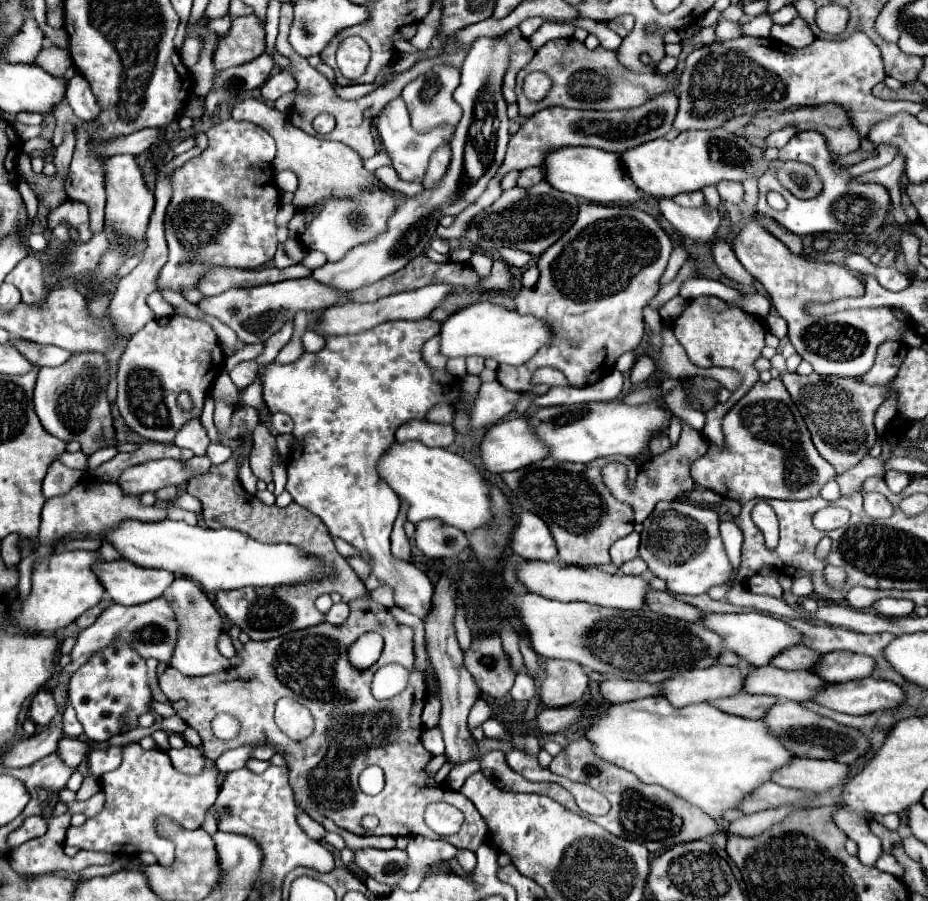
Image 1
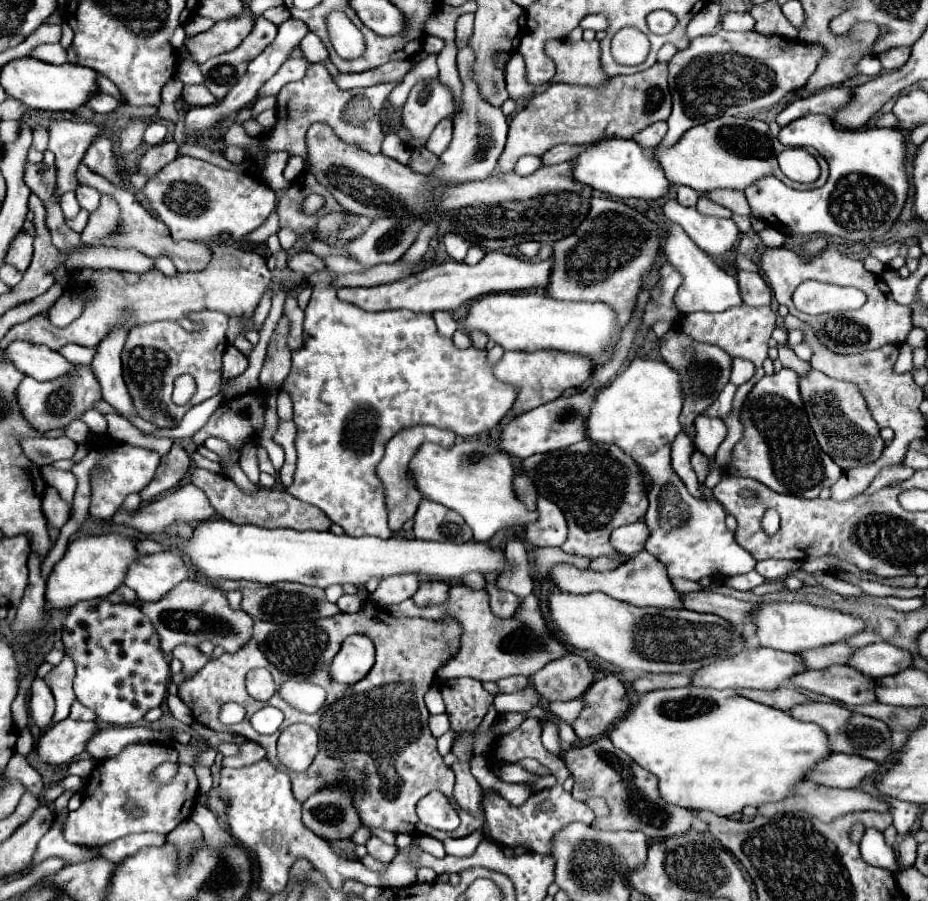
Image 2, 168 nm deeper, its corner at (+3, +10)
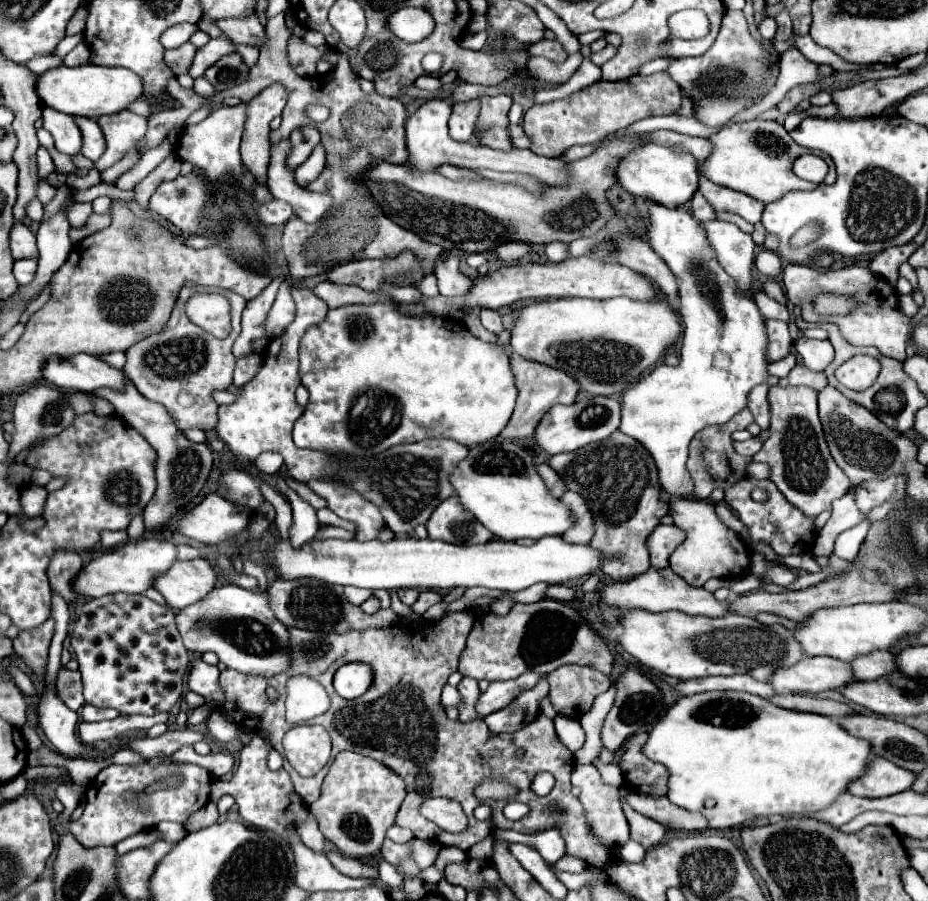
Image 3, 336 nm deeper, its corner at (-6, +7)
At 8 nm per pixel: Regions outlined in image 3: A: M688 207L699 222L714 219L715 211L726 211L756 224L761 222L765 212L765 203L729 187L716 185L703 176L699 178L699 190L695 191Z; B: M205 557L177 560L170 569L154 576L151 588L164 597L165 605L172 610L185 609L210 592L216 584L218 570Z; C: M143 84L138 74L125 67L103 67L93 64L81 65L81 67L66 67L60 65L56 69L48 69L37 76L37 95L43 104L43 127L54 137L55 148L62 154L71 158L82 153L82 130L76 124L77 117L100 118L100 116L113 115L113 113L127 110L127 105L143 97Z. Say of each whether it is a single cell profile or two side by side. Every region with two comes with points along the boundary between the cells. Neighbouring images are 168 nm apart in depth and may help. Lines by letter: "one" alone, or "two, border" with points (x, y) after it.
A: two, border (700, 190), (701, 194), (715, 210)
B: one
C: two, border (43, 106), (45, 105), (75, 116)

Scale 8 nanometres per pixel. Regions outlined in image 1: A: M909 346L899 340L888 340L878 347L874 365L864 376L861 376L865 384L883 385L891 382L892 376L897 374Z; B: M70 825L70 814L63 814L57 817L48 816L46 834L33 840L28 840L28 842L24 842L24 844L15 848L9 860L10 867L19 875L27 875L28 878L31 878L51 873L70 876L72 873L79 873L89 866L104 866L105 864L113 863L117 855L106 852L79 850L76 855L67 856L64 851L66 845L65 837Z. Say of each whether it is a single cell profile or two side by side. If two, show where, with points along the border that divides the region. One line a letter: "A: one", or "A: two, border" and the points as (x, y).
A: one
B: one

